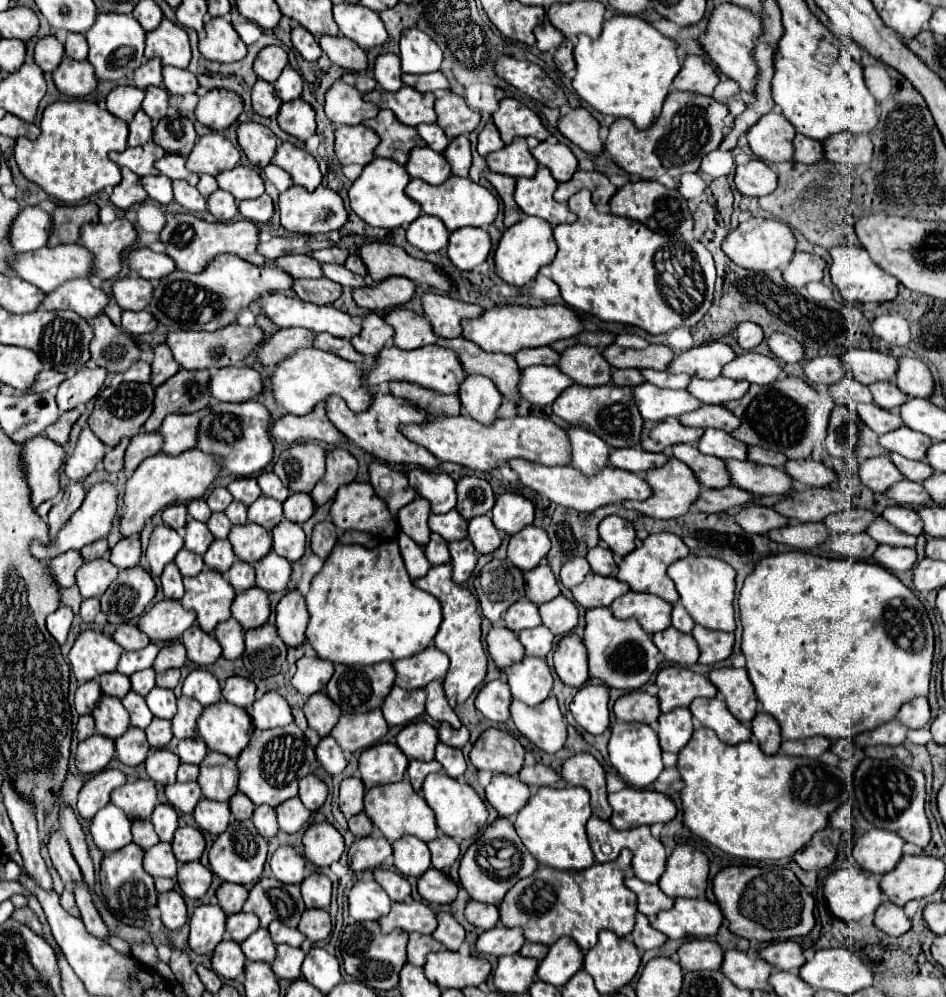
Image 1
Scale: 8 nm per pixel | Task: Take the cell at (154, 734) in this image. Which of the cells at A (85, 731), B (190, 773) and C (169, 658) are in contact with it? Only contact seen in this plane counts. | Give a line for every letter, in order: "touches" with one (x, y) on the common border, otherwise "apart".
A: apart
B: apart
C: apart

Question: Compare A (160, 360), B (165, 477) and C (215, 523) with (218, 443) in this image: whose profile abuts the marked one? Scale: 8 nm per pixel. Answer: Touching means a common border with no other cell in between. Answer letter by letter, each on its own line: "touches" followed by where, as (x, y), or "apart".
A: apart
B: touches (212, 453)
C: apart

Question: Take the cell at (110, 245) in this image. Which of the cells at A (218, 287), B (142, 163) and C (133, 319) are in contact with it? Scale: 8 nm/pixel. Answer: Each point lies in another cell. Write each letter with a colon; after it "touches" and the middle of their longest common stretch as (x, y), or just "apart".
A: apart
B: apart
C: apart

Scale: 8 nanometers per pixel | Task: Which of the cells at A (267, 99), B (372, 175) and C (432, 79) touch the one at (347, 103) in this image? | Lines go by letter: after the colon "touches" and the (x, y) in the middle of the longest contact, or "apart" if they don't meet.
A: apart
B: apart
C: apart

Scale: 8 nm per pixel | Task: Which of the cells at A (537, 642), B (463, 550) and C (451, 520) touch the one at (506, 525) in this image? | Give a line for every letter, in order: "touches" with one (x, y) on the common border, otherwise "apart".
A: apart
B: apart
C: apart

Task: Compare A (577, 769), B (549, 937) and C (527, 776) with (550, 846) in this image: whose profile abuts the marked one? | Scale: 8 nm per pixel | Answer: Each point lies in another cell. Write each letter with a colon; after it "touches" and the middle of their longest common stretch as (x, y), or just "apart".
A: touches (588, 793)
B: touches (565, 870)
C: touches (550, 786)

